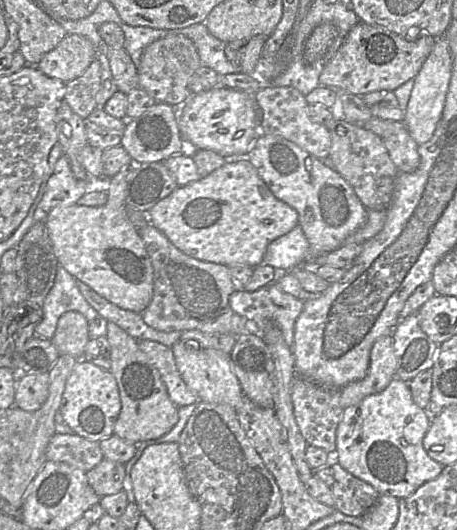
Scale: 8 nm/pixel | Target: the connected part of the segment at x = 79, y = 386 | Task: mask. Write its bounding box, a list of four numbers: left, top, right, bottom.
[60,359,121,442]

